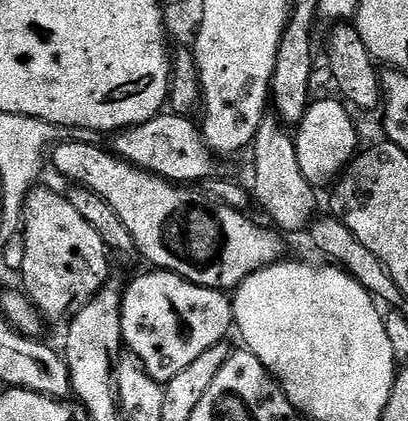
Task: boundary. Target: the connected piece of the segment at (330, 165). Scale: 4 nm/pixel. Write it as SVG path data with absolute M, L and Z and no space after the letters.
M314 99L295 128L299 169L306 182L314 186L328 185L334 178L340 177L359 152L357 128L349 117L350 109L340 99L337 100Z

